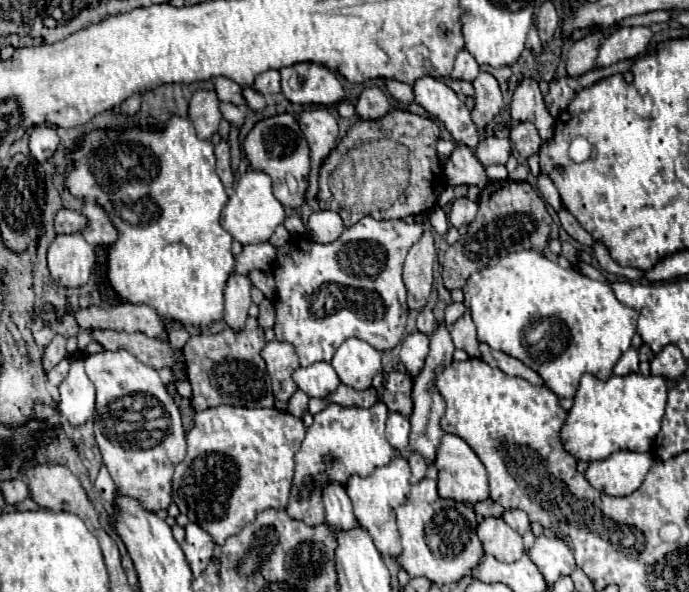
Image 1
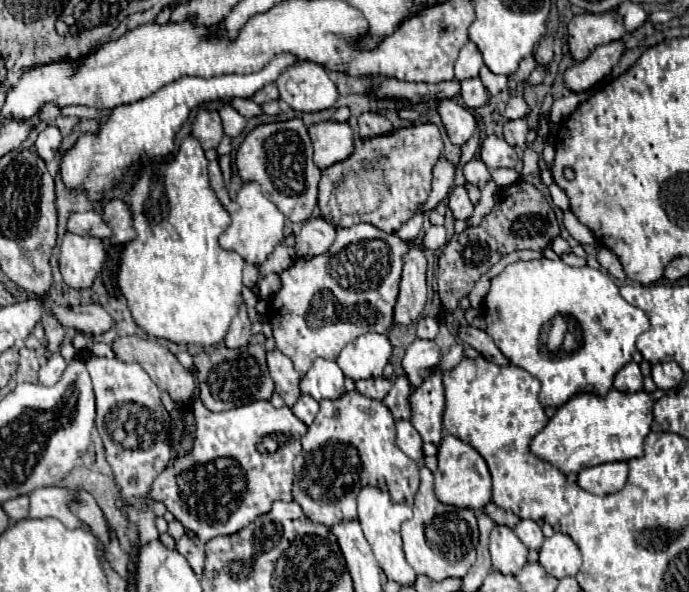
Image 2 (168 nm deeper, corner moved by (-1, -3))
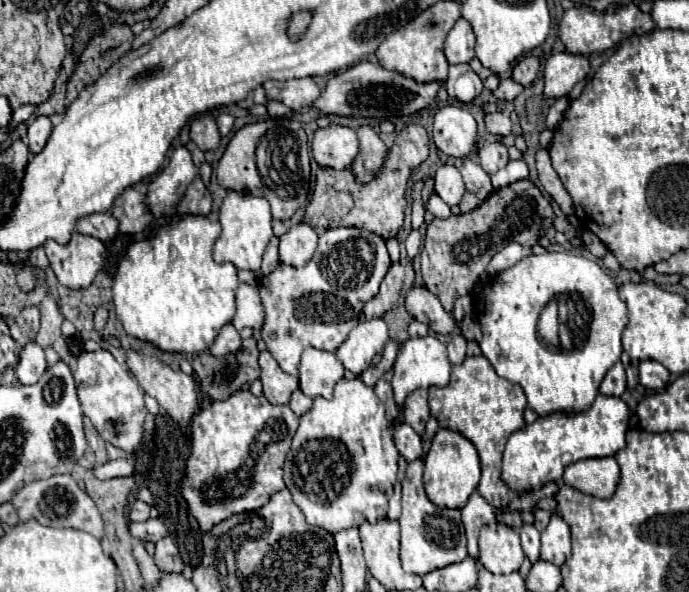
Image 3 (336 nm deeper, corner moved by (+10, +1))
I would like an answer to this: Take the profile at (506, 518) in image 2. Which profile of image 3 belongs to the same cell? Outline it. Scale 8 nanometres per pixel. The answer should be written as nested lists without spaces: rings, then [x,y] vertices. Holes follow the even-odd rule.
[[[498,510],[496,512],[496,518],[506,524],[506,526],[512,526],[512,528],[520,528],[522,524],[532,524],[534,522],[534,516],[532,512],[510,512],[510,510]]]

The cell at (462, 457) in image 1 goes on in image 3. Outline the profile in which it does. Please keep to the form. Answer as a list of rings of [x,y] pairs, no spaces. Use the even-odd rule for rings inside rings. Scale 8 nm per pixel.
[[[440,428],[432,438],[430,452],[424,458],[424,488],[428,498],[440,508],[464,508],[480,482],[480,460],[474,444],[458,432]]]

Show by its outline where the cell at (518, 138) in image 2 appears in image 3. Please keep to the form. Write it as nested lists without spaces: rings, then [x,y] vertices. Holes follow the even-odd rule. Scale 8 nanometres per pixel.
[[[494,112],[494,114],[486,114],[486,128],[490,134],[498,134],[498,136],[508,136],[510,134],[510,118],[504,112]]]

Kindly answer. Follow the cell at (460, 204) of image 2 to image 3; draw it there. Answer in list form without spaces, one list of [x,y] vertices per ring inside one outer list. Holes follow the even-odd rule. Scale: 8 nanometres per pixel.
[[[444,166],[444,168],[438,168],[436,176],[436,186],[434,186],[434,192],[448,204],[448,206],[458,206],[466,188],[462,184],[462,176],[458,172],[456,166]]]

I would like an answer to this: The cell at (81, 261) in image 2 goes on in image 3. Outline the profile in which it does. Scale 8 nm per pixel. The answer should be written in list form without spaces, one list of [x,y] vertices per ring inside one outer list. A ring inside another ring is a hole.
[[[74,232],[68,244],[46,240],[44,246],[58,282],[66,288],[88,288],[104,266],[104,244],[92,236]]]

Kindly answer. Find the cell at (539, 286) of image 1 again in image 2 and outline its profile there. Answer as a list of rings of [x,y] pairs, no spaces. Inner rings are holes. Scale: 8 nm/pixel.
[[[529,260],[509,264],[493,282],[485,296],[487,334],[495,340],[503,356],[527,370],[541,382],[543,406],[563,406],[579,392],[605,396],[615,374],[631,362],[635,340],[649,328],[643,310],[625,302],[617,284],[597,268],[573,268],[561,260]],[[557,314],[571,314],[583,326],[583,346],[574,352],[549,352],[545,332]]]

